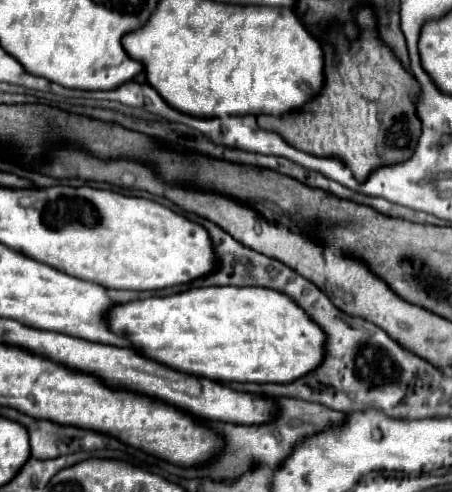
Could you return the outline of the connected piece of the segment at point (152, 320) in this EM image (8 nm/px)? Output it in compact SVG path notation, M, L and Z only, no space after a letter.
M200 287L168 297L132 301L116 305L108 315L108 325L114 333L132 341L146 357L176 371L212 381L290 383L318 369L318 363L324 361L326 333L286 293L264 287Z

